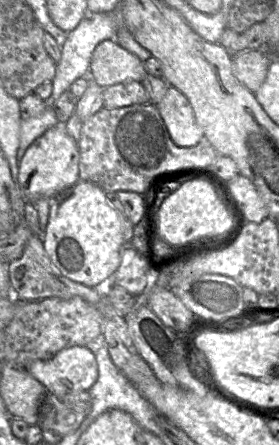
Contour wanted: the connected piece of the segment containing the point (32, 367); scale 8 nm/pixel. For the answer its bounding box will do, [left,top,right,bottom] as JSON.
[24,346,98,396]

